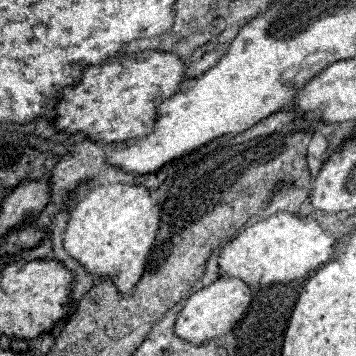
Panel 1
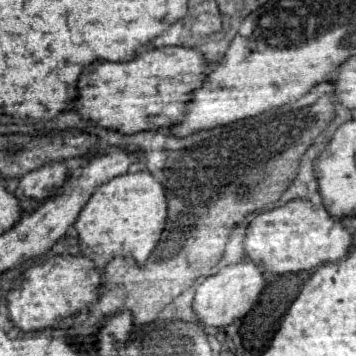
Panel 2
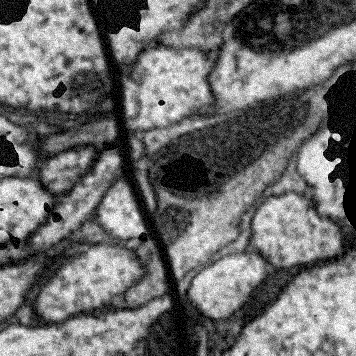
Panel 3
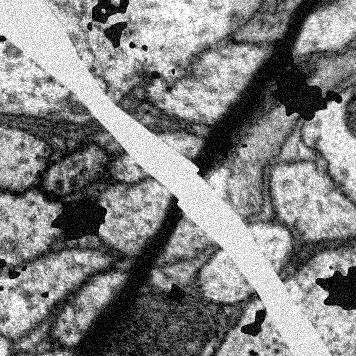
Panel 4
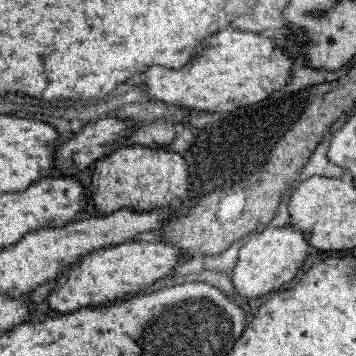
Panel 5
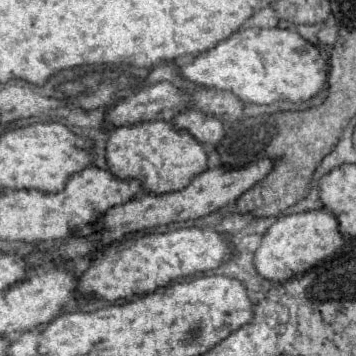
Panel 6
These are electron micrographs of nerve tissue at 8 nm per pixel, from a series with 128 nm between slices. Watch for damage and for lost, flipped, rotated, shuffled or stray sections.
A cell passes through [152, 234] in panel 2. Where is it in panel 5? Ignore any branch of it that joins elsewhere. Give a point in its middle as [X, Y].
[139, 178]

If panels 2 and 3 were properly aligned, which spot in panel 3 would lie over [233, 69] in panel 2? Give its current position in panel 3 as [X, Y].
[211, 74]

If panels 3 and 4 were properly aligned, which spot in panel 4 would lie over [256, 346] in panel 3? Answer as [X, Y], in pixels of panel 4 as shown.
[258, 344]

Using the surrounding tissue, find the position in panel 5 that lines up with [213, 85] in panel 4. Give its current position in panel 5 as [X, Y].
[186, 75]

